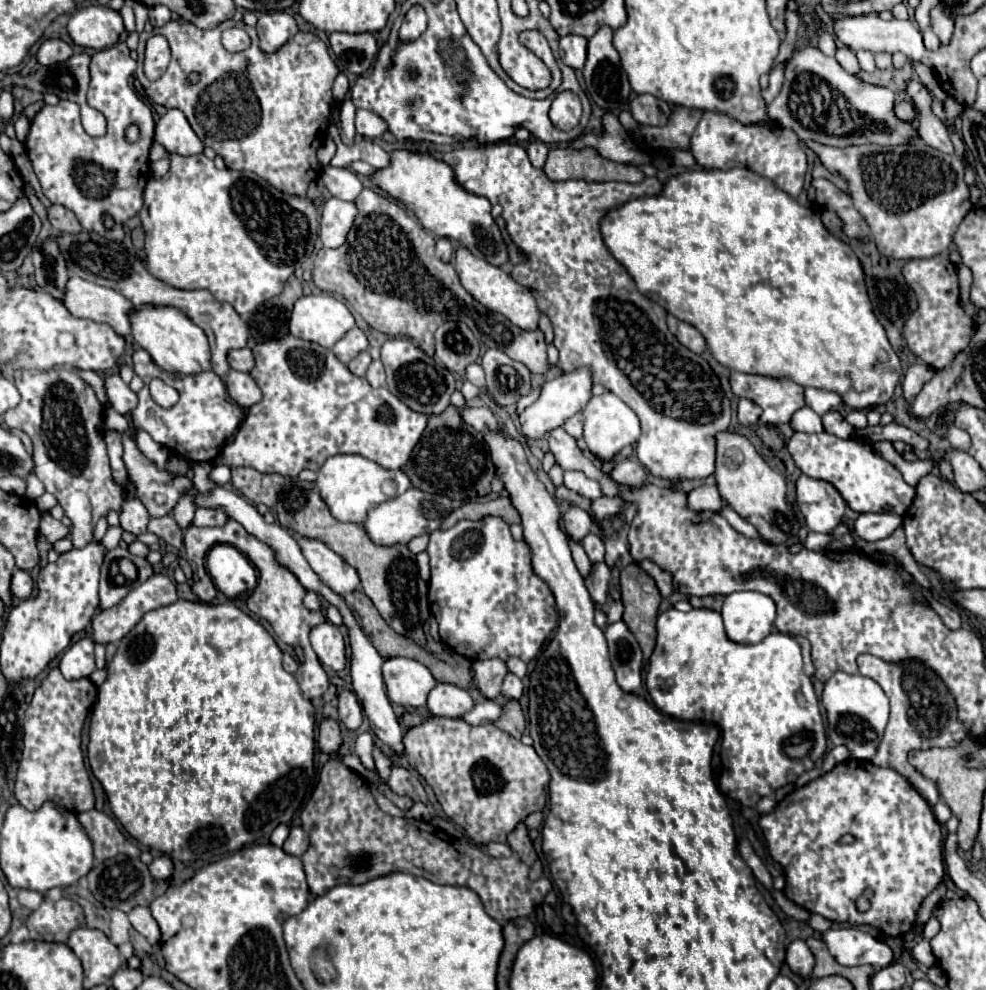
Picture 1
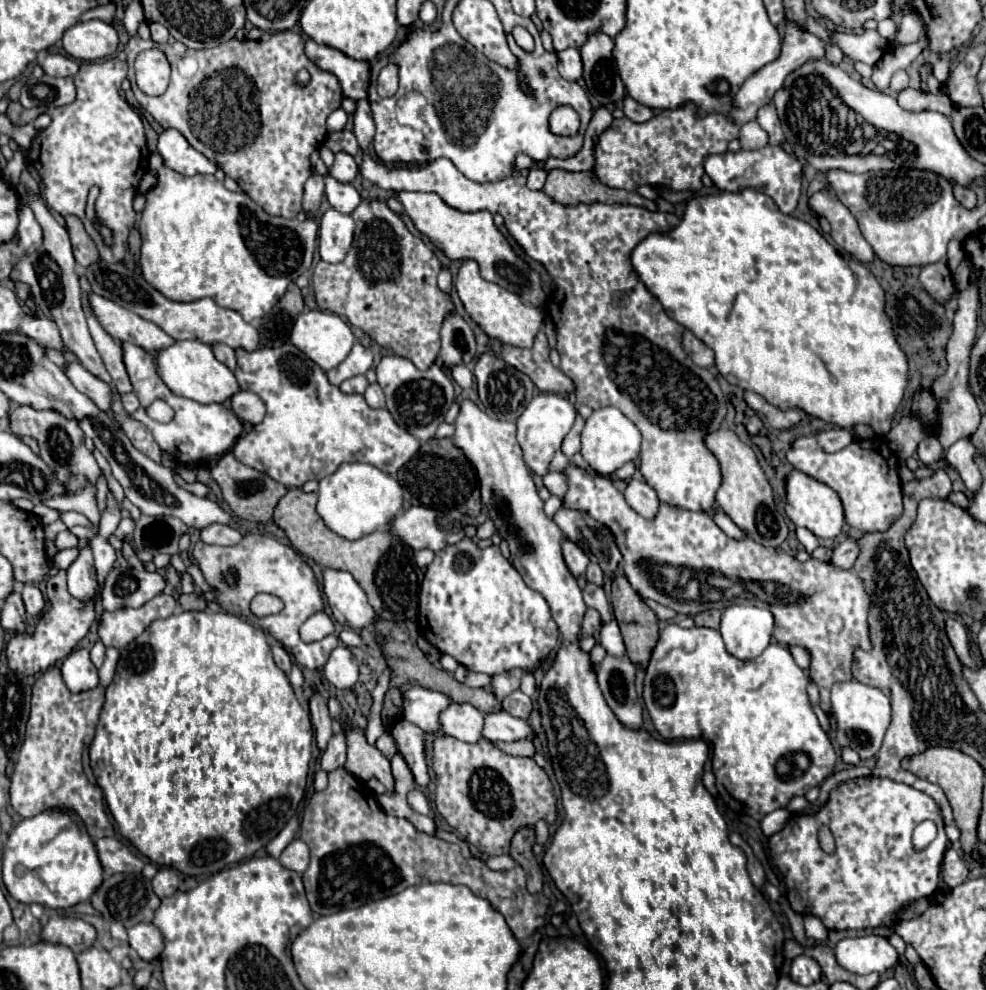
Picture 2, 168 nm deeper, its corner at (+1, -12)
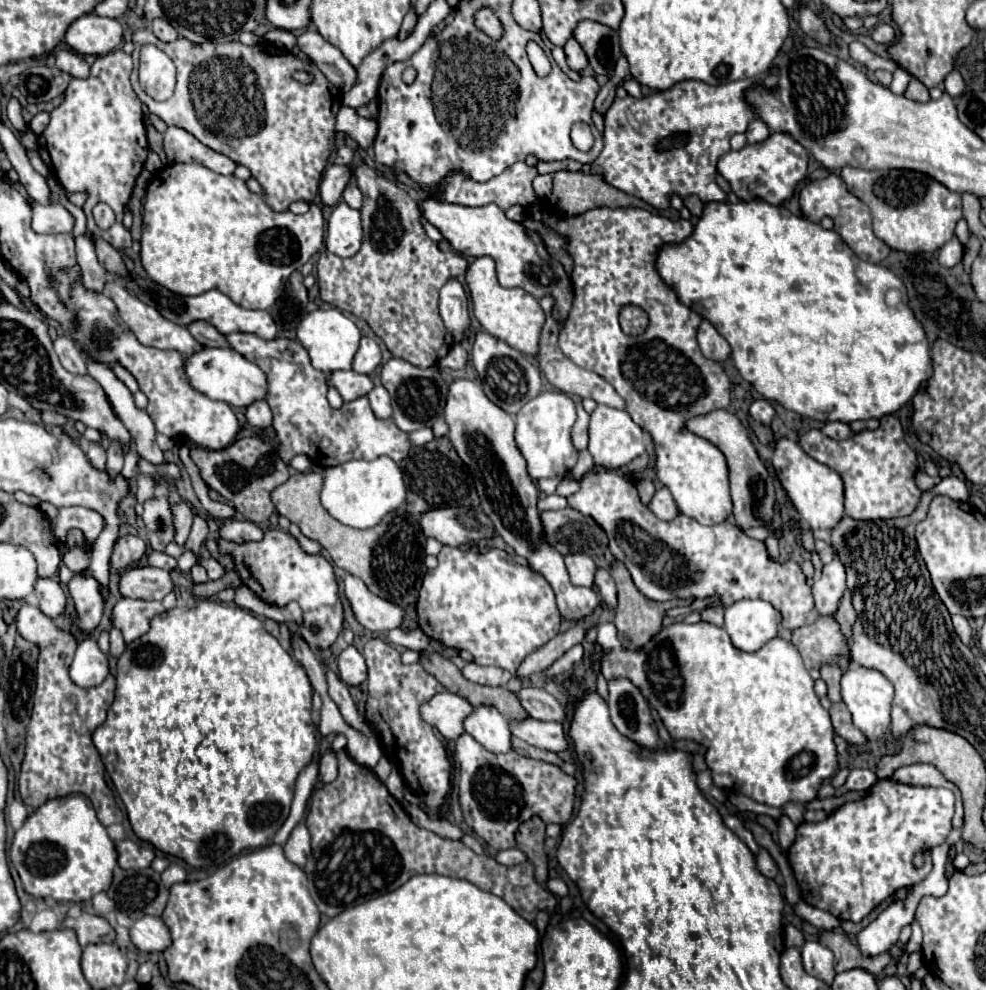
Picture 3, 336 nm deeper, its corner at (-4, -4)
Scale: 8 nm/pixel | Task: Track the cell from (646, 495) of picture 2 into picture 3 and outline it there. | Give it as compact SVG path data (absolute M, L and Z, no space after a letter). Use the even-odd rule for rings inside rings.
M667 487L657 489L647 507L663 521L669 521L669 519L673 519L673 515L677 515L677 507L673 505L673 497Z

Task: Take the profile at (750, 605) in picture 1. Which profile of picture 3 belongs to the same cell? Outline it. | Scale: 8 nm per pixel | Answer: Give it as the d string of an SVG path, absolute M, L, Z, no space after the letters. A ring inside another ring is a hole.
M739 599L725 609L725 625L723 629L729 633L731 643L741 651L757 651L767 641L777 635L777 611L769 601L763 599Z

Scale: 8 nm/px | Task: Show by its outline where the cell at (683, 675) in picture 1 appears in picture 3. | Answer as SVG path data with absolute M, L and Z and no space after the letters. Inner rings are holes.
M699 621L699 623L671 623L669 627L663 627L645 647L643 651L629 651L625 647L621 647L619 639L617 639L617 627L613 623L599 623L597 625L597 643L601 645L601 649L605 651L605 657L603 657L603 675L605 679L613 679L613 677L627 677L631 679L639 689L641 693L649 699L649 703L657 709L663 725L667 727L669 735L673 739L693 739L701 745L707 747L707 753L705 753L705 761L709 765L709 769L713 771L713 783L717 787L723 787L723 789L731 789L735 793L743 793L751 799L755 799L757 803L765 803L765 805L771 805L771 807L783 807L787 805L789 801L791 803L807 803L811 799L817 797L817 791L821 787L821 783L825 779L829 779L835 771L837 771L837 749L835 749L835 743L833 743L833 725L831 725L831 717L829 713L821 707L815 691L813 691L813 679L809 675L809 671L805 669L803 661L801 661L801 655L799 651L793 647L793 643L781 639L781 637L775 637L771 639L765 647L761 647L759 651L755 653L745 653L737 647L733 647L727 631L723 627L717 627L713 623L707 623L707 621ZM667 643L671 647L671 661L675 663L675 667L667 667L665 665L665 651L667 651Z

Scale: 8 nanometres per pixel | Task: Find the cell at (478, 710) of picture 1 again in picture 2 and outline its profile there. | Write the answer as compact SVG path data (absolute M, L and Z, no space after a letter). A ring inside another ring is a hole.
M506 711L488 713L484 721L484 737L492 743L498 741L520 741L520 739L536 739L534 729L528 721L508 715Z

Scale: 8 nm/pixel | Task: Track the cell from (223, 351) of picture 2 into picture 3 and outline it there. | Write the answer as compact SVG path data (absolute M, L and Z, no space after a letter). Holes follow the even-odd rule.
M193 323L189 325L189 333L195 337L195 341L199 341L201 345L209 345L209 347L229 347L229 341L225 335L221 335L213 325L207 323Z

